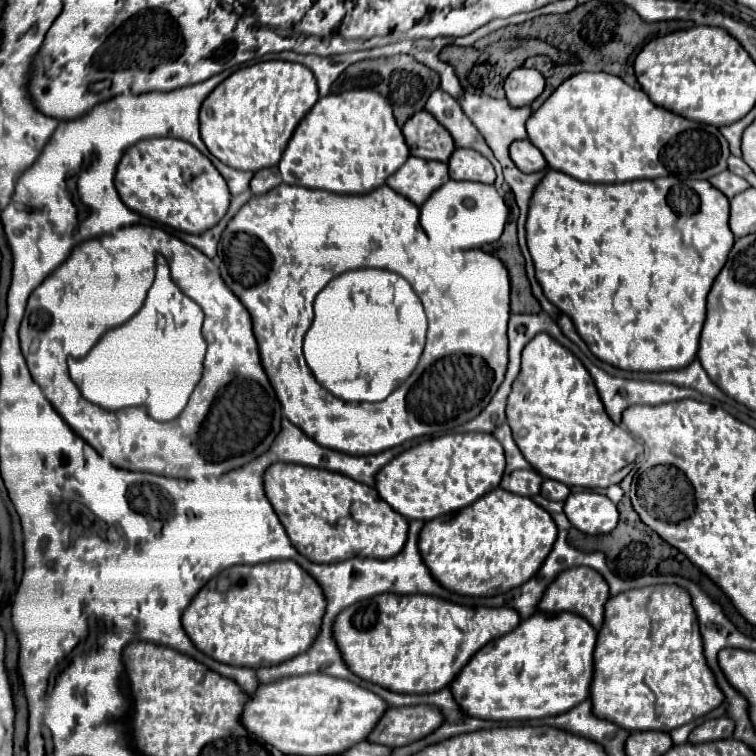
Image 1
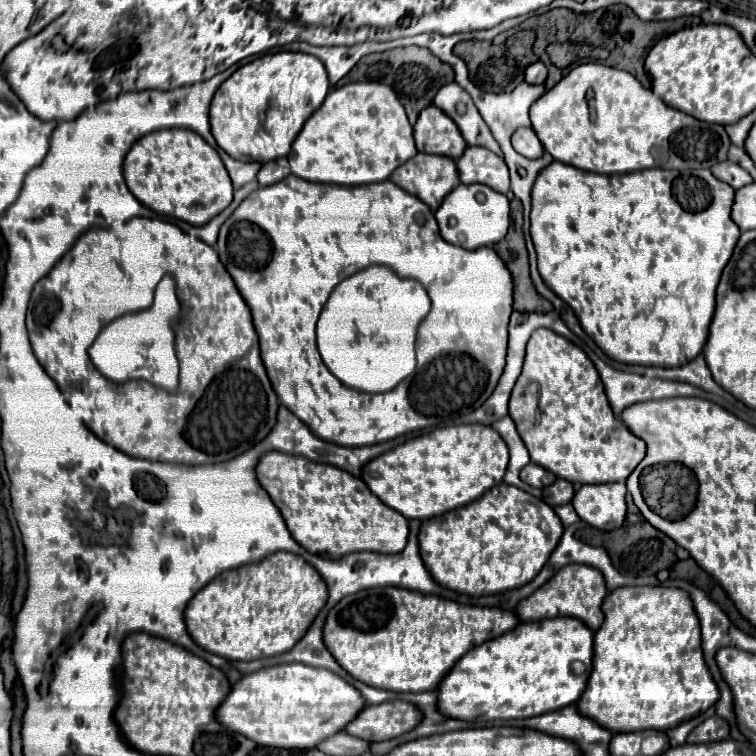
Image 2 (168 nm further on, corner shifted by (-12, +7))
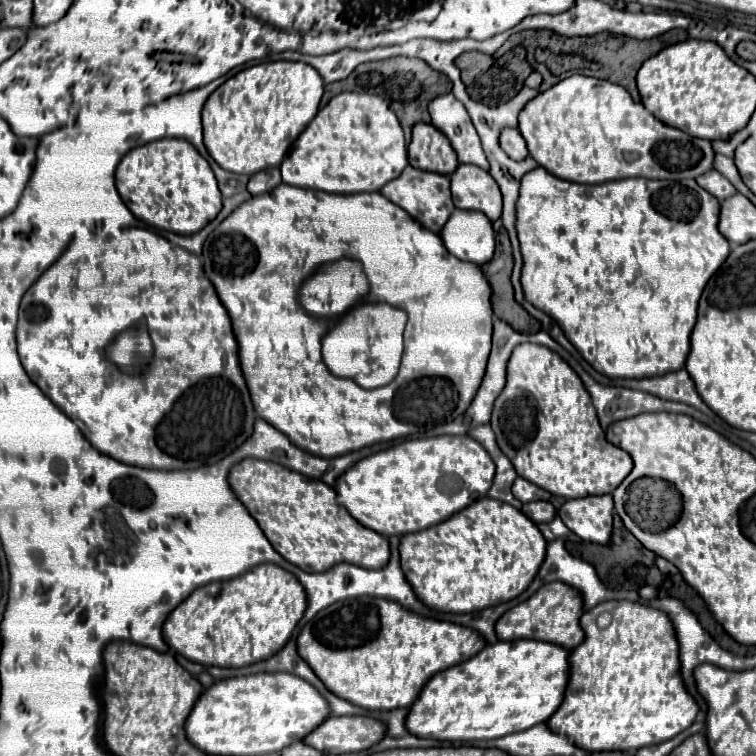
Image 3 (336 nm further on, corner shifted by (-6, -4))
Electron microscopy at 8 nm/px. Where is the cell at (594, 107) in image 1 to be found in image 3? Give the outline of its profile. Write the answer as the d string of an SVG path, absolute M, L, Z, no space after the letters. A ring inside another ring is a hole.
M570 76L560 80L546 92L540 92L518 116L518 130L528 144L530 156L544 166L550 174L578 184L600 184L618 178L656 178L656 180L678 180L696 178L712 168L714 150L708 140L688 136L682 130L670 128L654 118L640 102L634 102L626 88L608 80Z

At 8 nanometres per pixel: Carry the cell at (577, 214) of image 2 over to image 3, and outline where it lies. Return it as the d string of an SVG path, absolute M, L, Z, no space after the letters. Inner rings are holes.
M542 166L530 170L522 176L522 192L518 198L518 212L516 212L516 232L520 240L522 252L522 290L526 300L536 306L538 310L546 312L554 318L566 338L574 344L574 348L582 354L582 358L600 374L608 378L648 378L664 372L674 372L684 368L688 350L690 350L690 334L696 324L696 308L698 298L710 280L710 276L722 266L730 252L728 240L718 232L718 214L720 204L710 196L704 188L700 188L694 180L648 180L648 178L624 178L614 182L604 182L596 186L582 186L576 182L560 180L546 172Z

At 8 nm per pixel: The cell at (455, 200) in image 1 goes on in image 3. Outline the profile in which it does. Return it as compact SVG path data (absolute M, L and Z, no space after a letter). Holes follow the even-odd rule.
M454 210L440 236L450 254L472 264L482 266L494 254L492 222L482 212Z

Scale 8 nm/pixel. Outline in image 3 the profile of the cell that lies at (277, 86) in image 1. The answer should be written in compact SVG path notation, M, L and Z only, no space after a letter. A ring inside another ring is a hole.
M278 60L278 62L262 62L240 70L238 74L228 78L222 86L218 86L218 90L210 96L210 100L206 100L206 108L202 110L206 148L210 156L224 170L236 174L254 174L268 166L278 166L284 154L288 152L288 148L292 146L292 142L316 116L322 92L324 92L324 82L310 64Z

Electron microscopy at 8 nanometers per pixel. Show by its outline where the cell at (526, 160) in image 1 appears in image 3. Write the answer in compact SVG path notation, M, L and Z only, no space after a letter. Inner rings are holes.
M504 128L500 132L500 148L512 158L512 160L524 160L528 156L526 142L522 134L516 128Z

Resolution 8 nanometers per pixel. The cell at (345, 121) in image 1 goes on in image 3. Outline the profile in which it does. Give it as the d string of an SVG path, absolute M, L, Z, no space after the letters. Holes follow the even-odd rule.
M342 92L334 96L306 126L286 154L282 182L328 193L378 192L408 166L406 140L396 114L370 92Z

